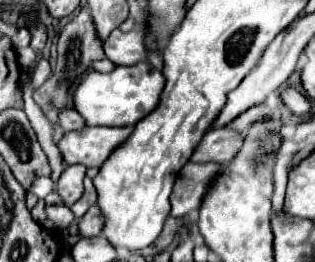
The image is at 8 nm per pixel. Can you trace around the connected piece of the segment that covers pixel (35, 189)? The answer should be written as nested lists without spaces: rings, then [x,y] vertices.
[[[37,178],[31,186],[31,192],[37,196],[37,198],[45,198],[49,192],[55,190],[55,184],[51,178]]]

